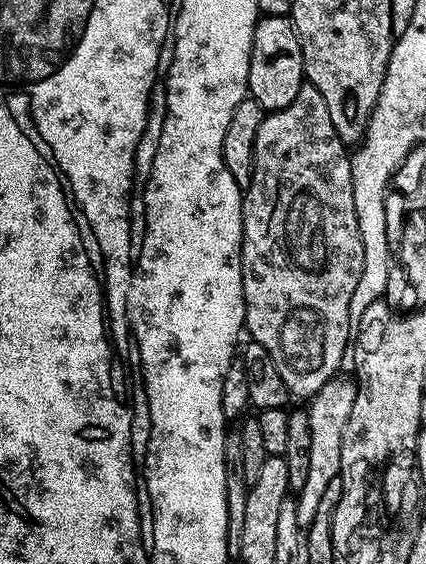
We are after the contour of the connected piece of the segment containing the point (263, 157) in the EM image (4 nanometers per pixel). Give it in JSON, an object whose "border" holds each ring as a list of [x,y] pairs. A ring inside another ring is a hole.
{"border":[[[303,84],[297,91],[297,99],[289,103],[289,107],[268,112],[264,116],[255,140],[255,166],[251,172],[251,181],[243,193],[243,298],[245,299],[246,332],[250,340],[261,343],[267,354],[273,359],[277,371],[281,371],[281,379],[285,379],[288,394],[304,399],[315,396],[325,383],[340,372],[339,364],[343,356],[348,356],[349,342],[353,337],[353,318],[351,304],[353,290],[357,287],[357,279],[361,279],[363,270],[363,240],[357,223],[357,211],[353,199],[353,179],[351,178],[351,158],[348,146],[337,135],[333,127],[333,119],[329,115],[329,107],[325,107],[325,99],[321,99],[321,91],[317,87]]]}

